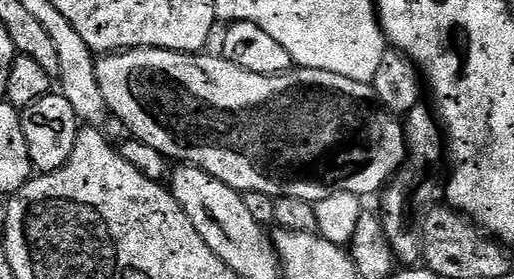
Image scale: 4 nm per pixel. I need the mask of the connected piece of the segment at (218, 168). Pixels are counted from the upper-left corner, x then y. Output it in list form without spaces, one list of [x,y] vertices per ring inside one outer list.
[[[129,49],[121,53],[112,53],[104,56],[95,66],[101,95],[105,95],[108,110],[116,117],[130,136],[141,143],[149,143],[153,151],[163,154],[164,157],[175,163],[186,163],[204,169],[209,175],[221,179],[238,193],[263,192],[271,198],[292,197],[317,202],[329,199],[334,193],[348,193],[357,195],[360,199],[367,199],[370,193],[378,194],[404,168],[407,160],[407,138],[404,126],[398,116],[392,115],[380,107],[370,96],[368,86],[362,81],[345,79],[345,75],[333,75],[333,71],[317,71],[316,69],[292,68],[289,73],[277,75],[253,75],[253,71],[245,71],[234,65],[222,55],[207,57],[197,53],[178,53],[168,49]]]

